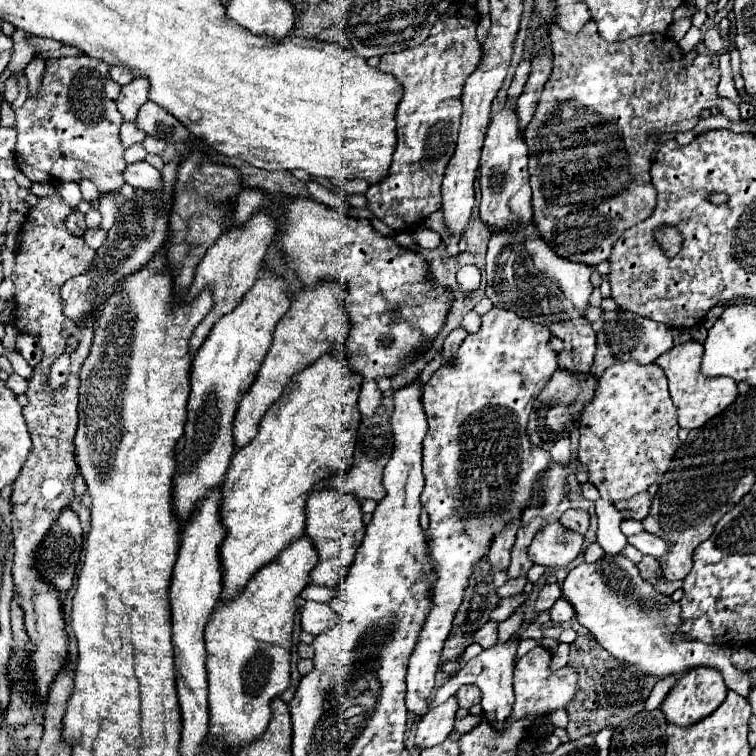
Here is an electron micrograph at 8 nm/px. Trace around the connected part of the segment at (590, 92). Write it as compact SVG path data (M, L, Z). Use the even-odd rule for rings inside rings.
M592 20L578 34L568 34L558 24L550 24L548 32L554 50L554 68L532 122L544 122L544 114L588 114L588 118L580 116L580 122L586 122L584 130L568 132L568 138L576 140L574 148L540 150L530 156L534 226L558 256L596 266L610 256L612 244L628 228L654 212L656 188L650 182L650 166L658 142L666 136L692 130L704 108L716 108L728 120L740 120L740 112L736 104L716 94L720 72L710 66L710 58L698 54L690 68L682 68L682 50L664 34L644 34L612 44L598 36Z

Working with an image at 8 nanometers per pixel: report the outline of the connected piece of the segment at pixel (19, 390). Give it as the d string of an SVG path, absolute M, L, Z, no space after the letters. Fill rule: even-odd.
M10 374L10 378L8 378L8 382L6 382L6 386L14 392L14 394L24 394L26 392L26 380L24 378L20 378L18 374Z

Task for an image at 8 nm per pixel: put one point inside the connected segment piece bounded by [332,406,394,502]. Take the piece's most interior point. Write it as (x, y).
(374, 445)

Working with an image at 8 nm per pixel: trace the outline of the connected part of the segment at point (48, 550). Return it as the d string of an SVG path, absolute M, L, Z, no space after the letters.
M70 508L62 510L60 518L48 532L48 538L38 552L38 568L56 584L60 592L68 592L74 584L76 564L82 550L82 526Z

